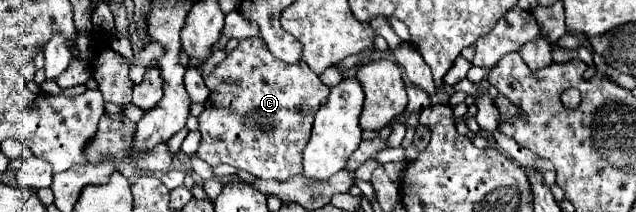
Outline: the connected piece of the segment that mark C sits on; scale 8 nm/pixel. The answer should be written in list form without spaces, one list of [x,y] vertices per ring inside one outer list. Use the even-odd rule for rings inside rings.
[[[254,36],[240,40],[226,60],[220,62],[208,78],[204,78],[204,82],[210,88],[210,96],[206,100],[206,110],[198,116],[202,142],[196,156],[200,160],[208,162],[210,166],[230,164],[264,180],[288,180],[296,174],[302,174],[302,150],[310,140],[314,114],[330,94],[330,88],[320,82],[306,62],[282,62],[270,54],[262,38]]]

